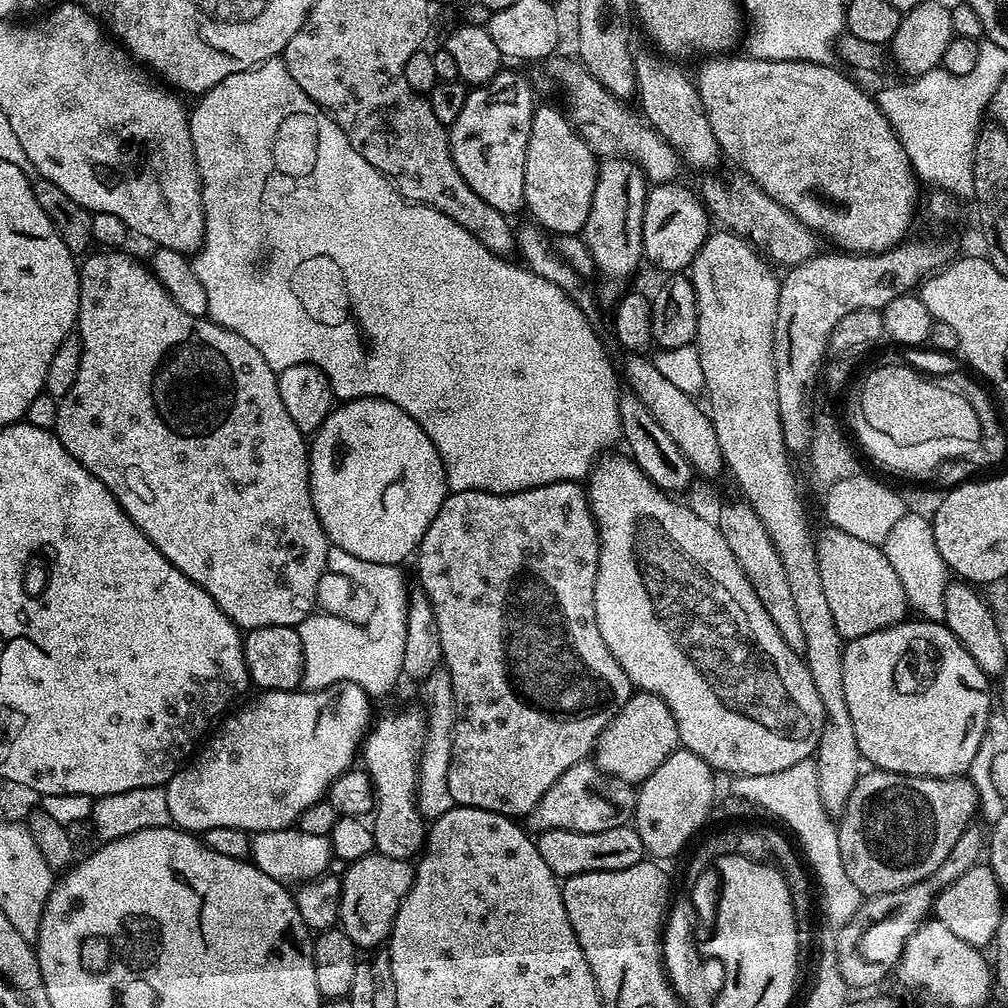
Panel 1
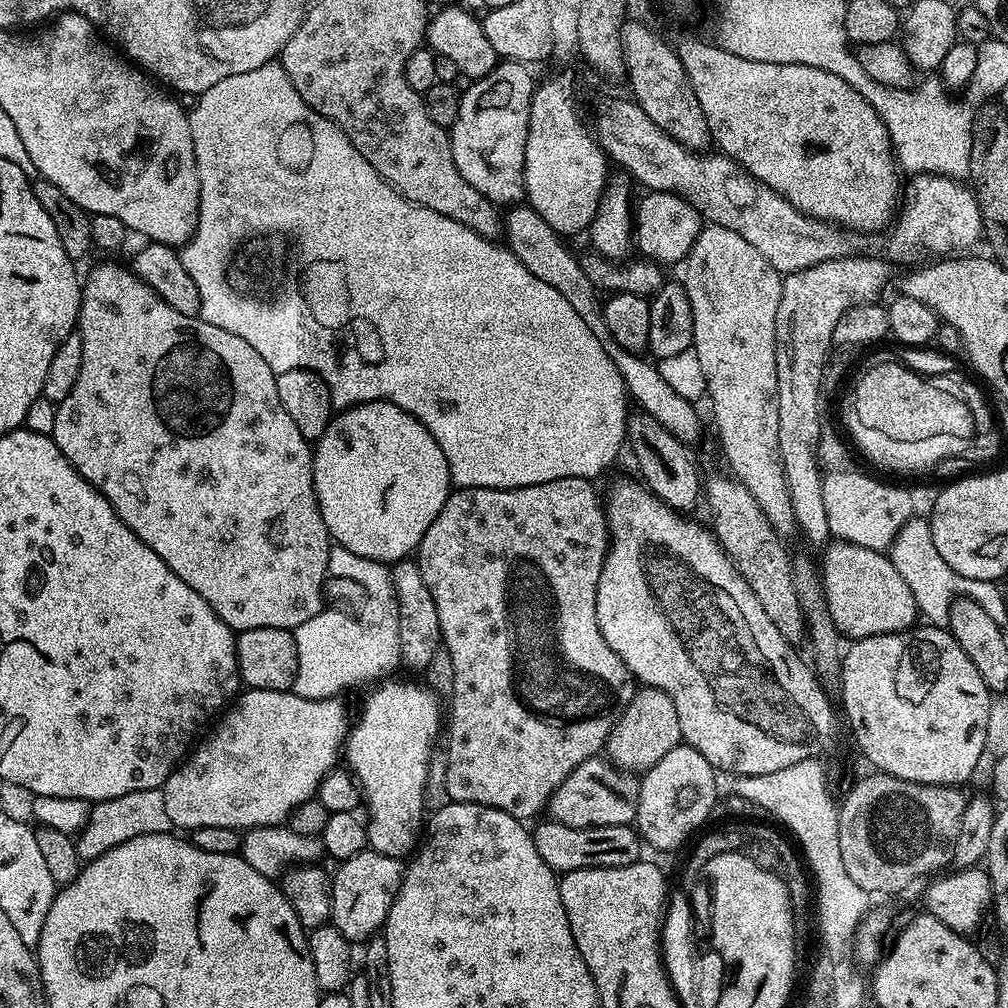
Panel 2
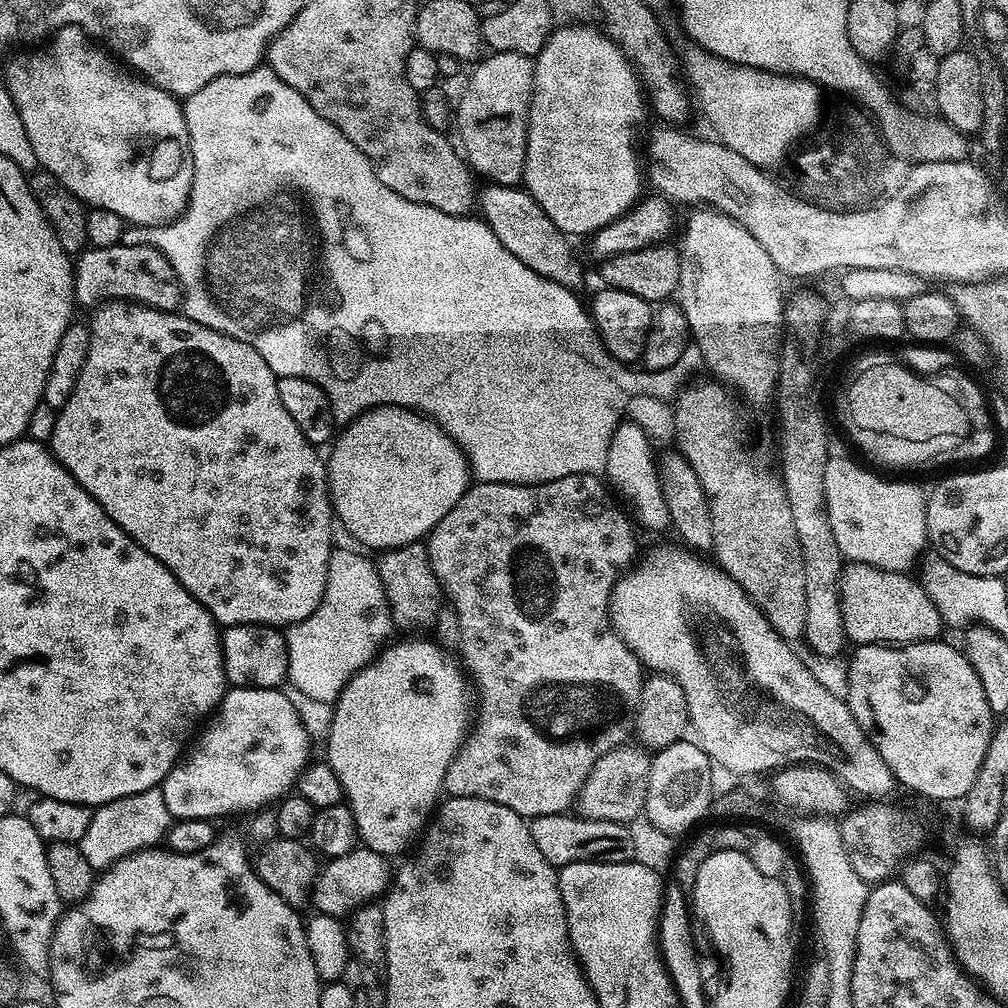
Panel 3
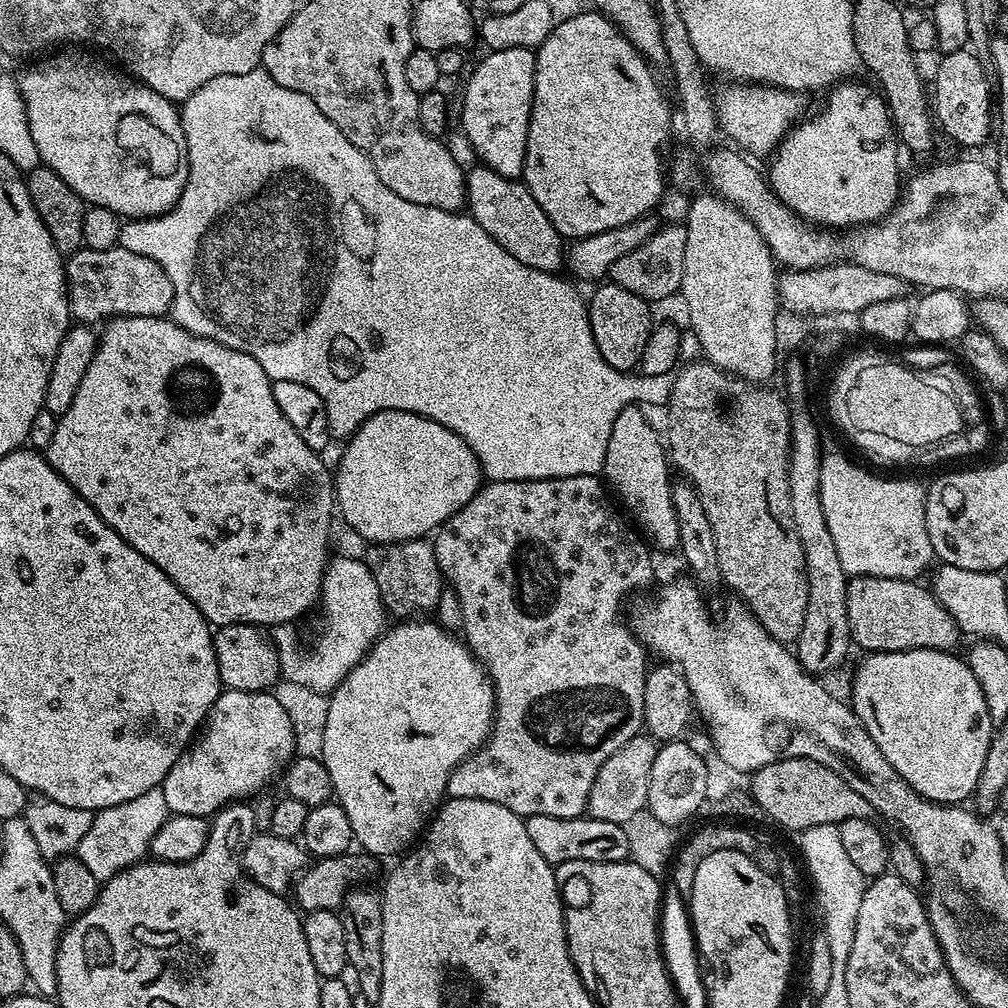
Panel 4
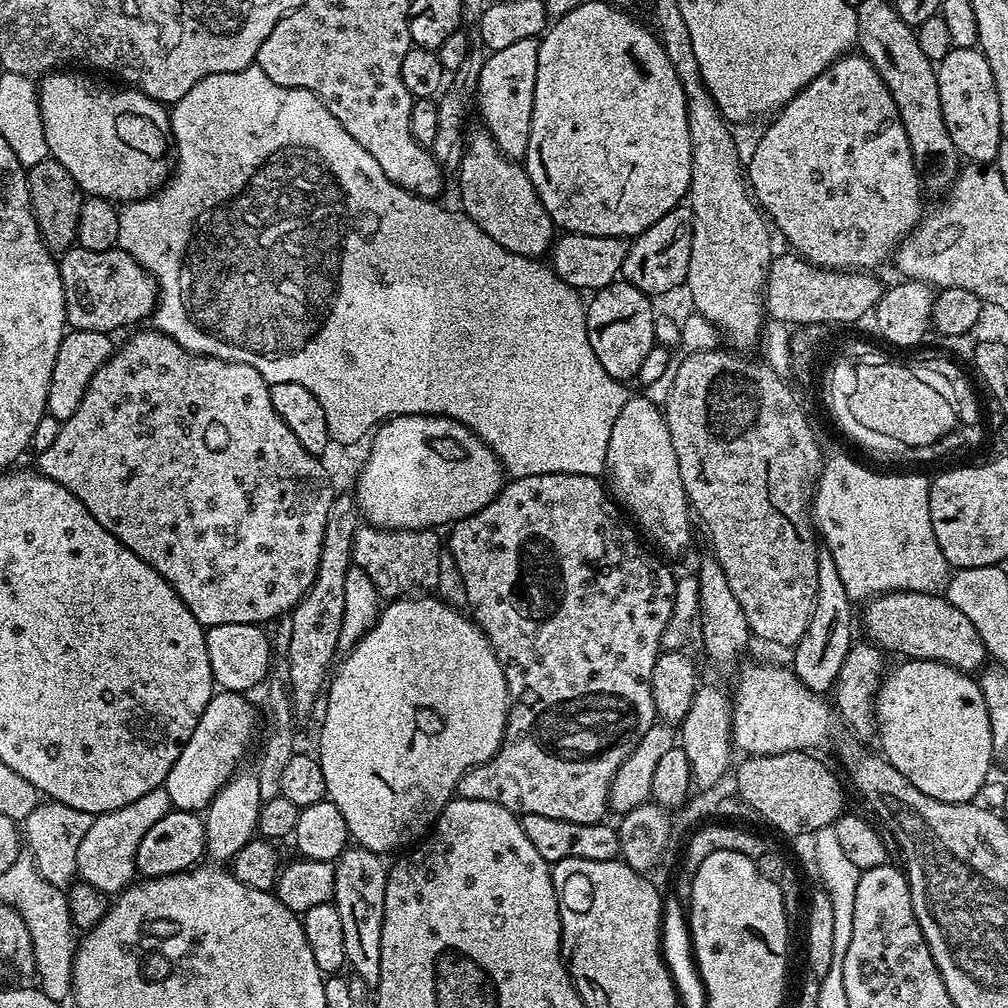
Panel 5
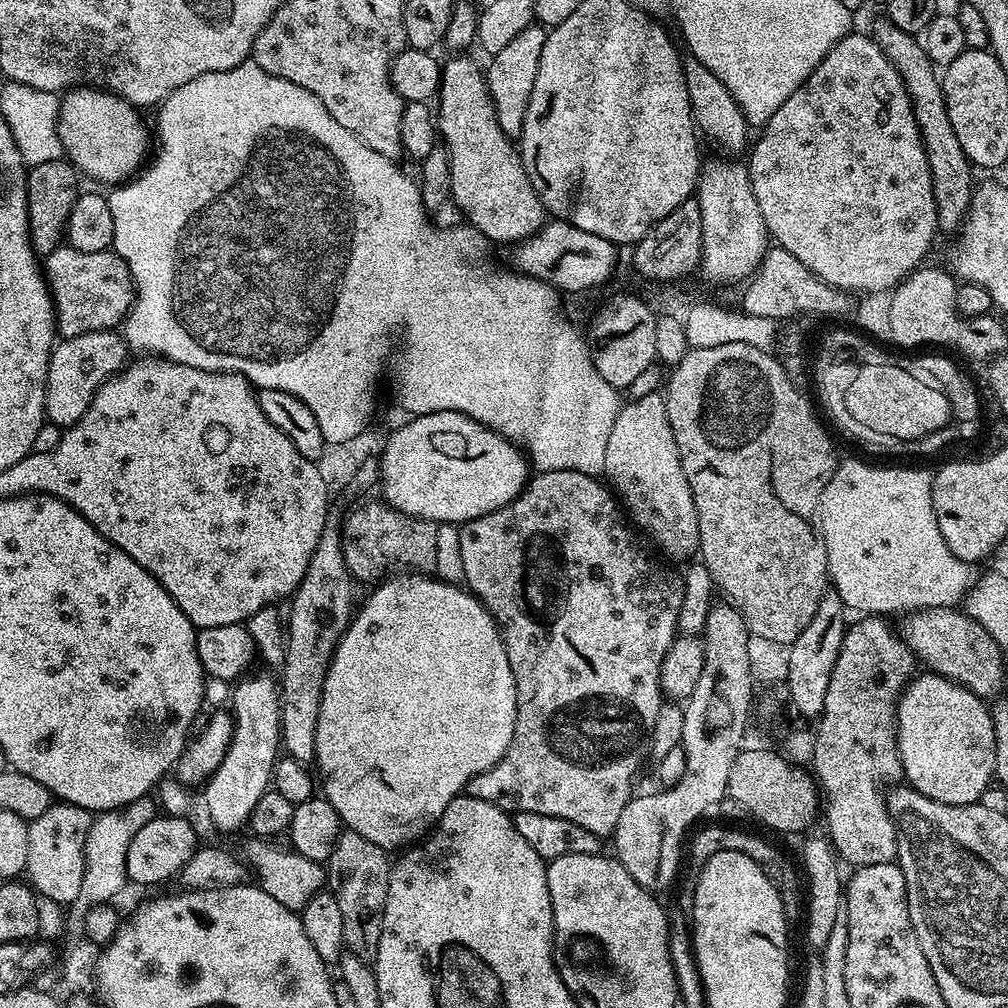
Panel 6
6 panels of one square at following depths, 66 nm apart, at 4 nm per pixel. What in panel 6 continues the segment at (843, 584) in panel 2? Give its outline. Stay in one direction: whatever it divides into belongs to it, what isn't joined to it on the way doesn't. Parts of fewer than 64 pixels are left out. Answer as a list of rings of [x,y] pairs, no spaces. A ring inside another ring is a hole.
[[[959,607],[922,608],[919,612],[907,613],[901,620],[904,621],[898,624],[899,635],[904,637],[906,646],[921,665],[928,664],[924,666],[937,676],[953,680],[981,698],[996,698],[1003,693],[1000,691],[1004,688],[1005,653],[967,612]]]

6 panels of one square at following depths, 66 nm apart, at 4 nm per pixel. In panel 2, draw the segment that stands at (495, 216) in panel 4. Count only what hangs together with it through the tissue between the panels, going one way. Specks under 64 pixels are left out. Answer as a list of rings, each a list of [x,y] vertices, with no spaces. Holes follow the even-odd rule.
[[[521,202],[509,207],[507,212],[502,220],[502,236],[506,241],[506,247],[516,255],[518,262],[522,262],[522,266],[526,266],[526,270],[530,270],[530,274],[534,274],[534,278],[542,278],[546,286],[554,286],[554,290],[558,290],[558,294],[562,294],[562,298],[566,298],[566,302],[570,302],[570,306],[578,310],[582,322],[586,322],[586,326],[594,330],[594,338],[598,338],[602,350],[610,354],[610,362],[618,366],[618,374],[622,374],[622,382],[629,397],[635,403],[637,400],[640,403],[639,407],[654,417],[663,428],[670,430],[672,436],[689,438],[688,436],[698,435],[700,416],[696,413],[697,405],[682,398],[682,394],[674,394],[670,382],[662,378],[659,367],[651,359],[630,350],[622,350],[622,346],[614,342],[610,326],[606,326],[601,293],[594,286],[594,282],[586,278],[586,270],[580,265],[577,253],[572,253],[564,245],[567,244],[565,237],[555,232],[546,222],[546,218],[542,218],[542,214],[538,214],[527,203]]]

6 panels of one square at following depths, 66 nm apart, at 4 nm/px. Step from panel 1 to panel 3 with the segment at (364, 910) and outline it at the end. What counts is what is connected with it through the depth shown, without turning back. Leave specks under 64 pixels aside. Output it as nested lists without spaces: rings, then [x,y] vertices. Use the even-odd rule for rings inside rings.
[[[357,846],[350,854],[333,856],[325,864],[328,865],[319,869],[311,898],[311,903],[317,904],[320,907],[317,909],[325,916],[348,918],[357,909],[379,901],[389,891],[394,876],[393,869],[388,869],[389,861],[385,856],[363,846]]]

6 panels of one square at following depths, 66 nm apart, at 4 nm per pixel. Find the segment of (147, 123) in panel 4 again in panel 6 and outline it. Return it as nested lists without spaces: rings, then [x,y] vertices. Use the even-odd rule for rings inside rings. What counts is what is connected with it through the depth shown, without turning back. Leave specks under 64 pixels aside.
[[[76,86],[65,91],[60,102],[60,140],[64,143],[64,156],[85,177],[93,176],[107,186],[119,186],[131,180],[145,167],[150,156],[150,128],[140,116],[143,116],[141,109],[135,104],[107,90]]]

